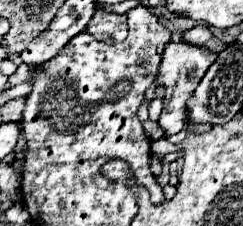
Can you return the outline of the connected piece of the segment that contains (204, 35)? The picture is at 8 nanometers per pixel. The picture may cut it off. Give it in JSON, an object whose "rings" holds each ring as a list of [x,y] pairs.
{"rings":[[[194,26],[192,30],[184,32],[184,40],[190,44],[196,44],[196,46],[204,46],[210,38],[212,38],[212,32],[208,26]]]}

